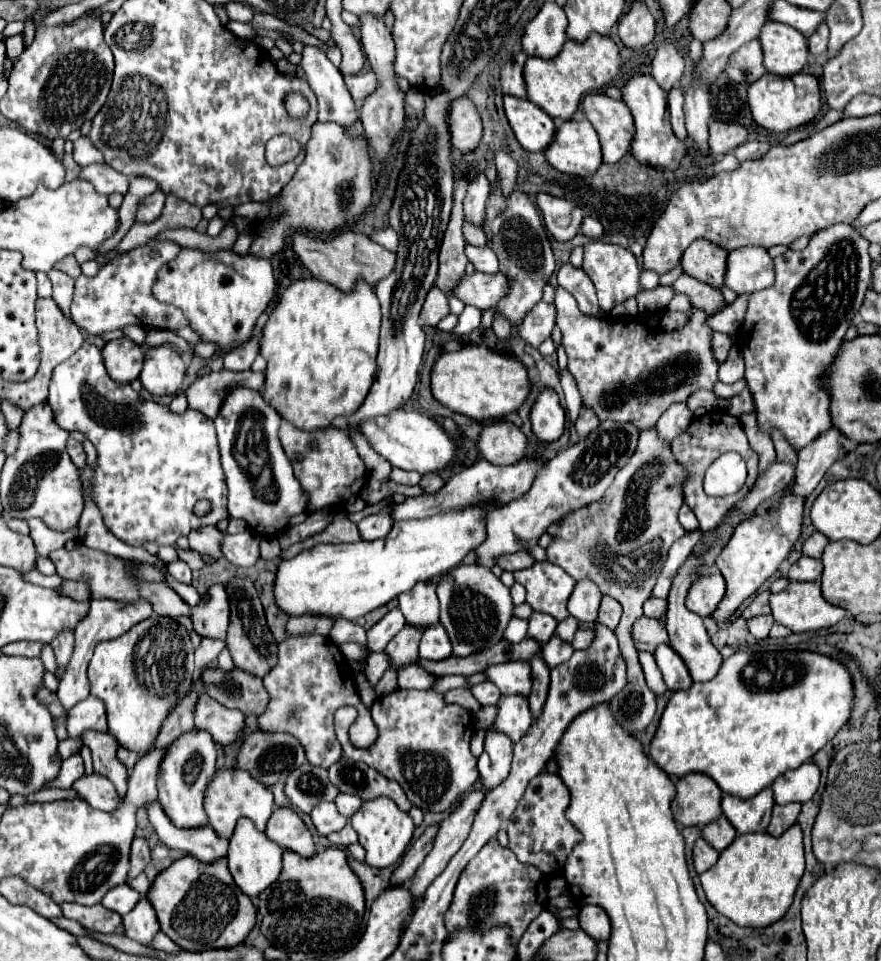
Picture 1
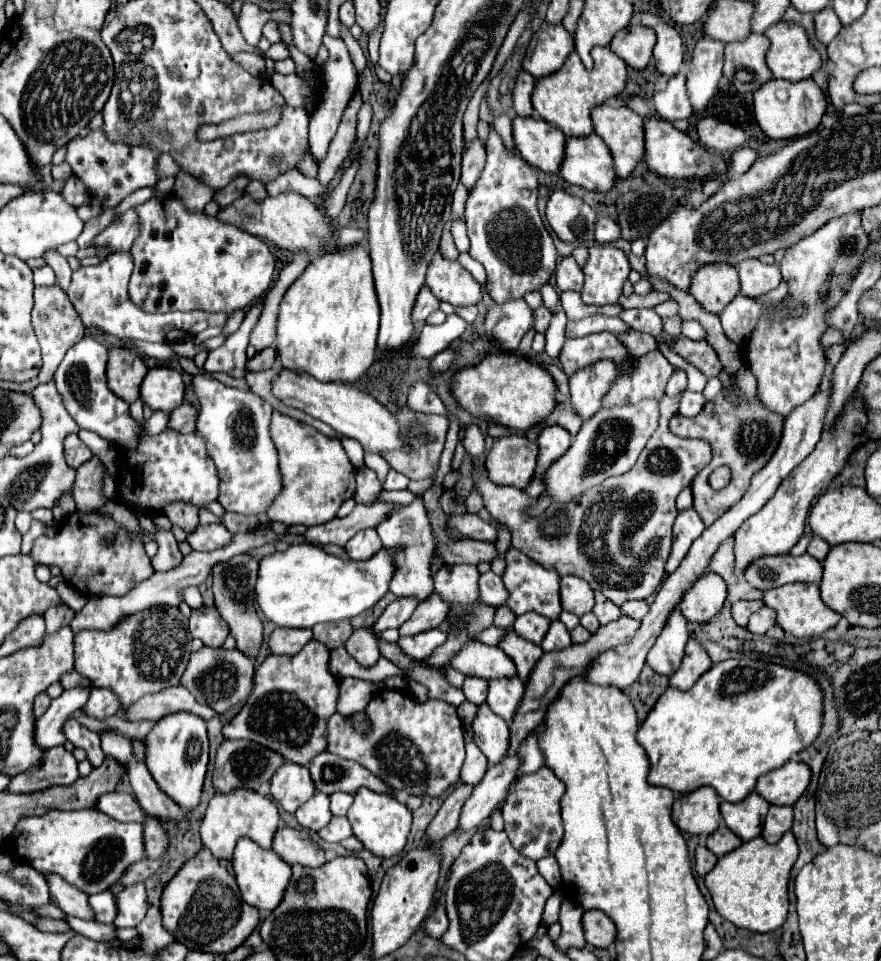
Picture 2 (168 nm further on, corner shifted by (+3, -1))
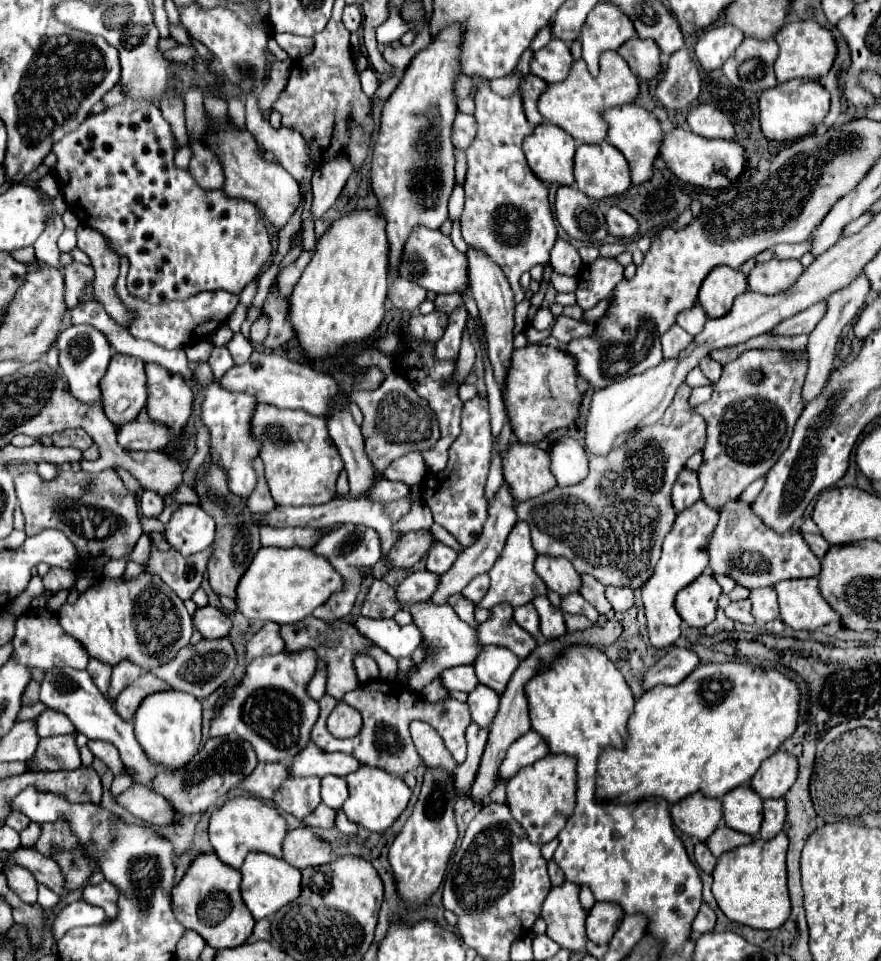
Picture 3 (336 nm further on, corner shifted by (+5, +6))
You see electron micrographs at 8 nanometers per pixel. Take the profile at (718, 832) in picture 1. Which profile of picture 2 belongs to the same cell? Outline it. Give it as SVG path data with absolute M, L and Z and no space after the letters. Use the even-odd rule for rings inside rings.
M724 822L720 824L720 828L718 828L714 834L710 834L710 836L706 838L706 846L708 846L716 856L724 856L724 854L728 854L730 850L734 850L734 848L740 846L740 844L742 844L742 840L738 840L738 836L736 836L734 832L730 832L730 828L726 828Z

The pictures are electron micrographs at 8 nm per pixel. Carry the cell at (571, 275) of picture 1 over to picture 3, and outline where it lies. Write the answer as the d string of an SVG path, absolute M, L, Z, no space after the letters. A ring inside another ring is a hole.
M556 239L552 253L550 253L550 263L554 271L570 275L570 277L576 277L582 269L582 259L578 255L578 249L566 239Z

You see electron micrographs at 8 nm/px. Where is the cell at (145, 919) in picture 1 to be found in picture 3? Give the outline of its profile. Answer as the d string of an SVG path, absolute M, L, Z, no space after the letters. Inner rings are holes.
M102 881L100 885L86 885L82 891L82 899L94 907L104 909L106 917L116 917L116 901L118 901L118 889L108 883Z

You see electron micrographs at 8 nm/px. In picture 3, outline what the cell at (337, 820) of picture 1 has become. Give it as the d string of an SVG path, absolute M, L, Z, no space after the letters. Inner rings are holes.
M288 777L272 799L278 807L282 807L286 813L292 813L294 817L302 819L308 813L316 809L320 803L320 779L318 777L302 777L294 779Z

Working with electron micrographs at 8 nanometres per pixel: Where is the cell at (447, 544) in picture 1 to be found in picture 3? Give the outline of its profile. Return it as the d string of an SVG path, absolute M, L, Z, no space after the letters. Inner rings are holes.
M262 547L236 585L236 609L248 619L274 621L278 625L298 623L308 617L316 605L328 601L340 585L342 577L336 569L332 569L322 557L316 557L312 549Z

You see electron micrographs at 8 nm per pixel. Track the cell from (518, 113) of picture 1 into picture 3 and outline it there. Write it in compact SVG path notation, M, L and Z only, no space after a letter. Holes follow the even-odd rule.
M556 125L534 127L528 141L524 141L524 153L532 173L546 185L572 185L574 183L574 153L576 141L568 137Z

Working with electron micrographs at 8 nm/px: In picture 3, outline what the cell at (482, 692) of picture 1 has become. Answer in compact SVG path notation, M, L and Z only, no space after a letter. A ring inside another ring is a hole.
M460 665L460 667L452 667L452 669L446 669L442 675L440 675L440 683L444 689L452 691L464 691L464 693L470 693L478 681L476 681L476 673L472 669L472 665Z

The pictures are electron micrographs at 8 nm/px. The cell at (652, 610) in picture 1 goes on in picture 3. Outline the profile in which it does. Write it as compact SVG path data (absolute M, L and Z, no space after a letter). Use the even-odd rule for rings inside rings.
M606 587L606 599L616 613L624 613L634 605L634 591L628 587Z

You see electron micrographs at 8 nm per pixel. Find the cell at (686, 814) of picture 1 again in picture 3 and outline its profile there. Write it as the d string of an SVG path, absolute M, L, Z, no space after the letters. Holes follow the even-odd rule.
M694 793L674 803L670 815L682 833L704 843L722 821L722 803L720 799L708 799L702 793Z

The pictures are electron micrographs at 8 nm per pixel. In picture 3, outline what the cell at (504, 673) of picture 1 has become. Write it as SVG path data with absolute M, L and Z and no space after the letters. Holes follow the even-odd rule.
M430 599L422 603L414 603L410 605L410 615L412 615L412 623L422 633L422 645L426 649L426 659L420 665L416 665L414 673L408 679L408 689L412 693L420 693L444 669L456 665L472 665L472 661L476 661L476 653L480 651L480 645L476 645L476 631L468 623L460 621L448 603L436 605Z

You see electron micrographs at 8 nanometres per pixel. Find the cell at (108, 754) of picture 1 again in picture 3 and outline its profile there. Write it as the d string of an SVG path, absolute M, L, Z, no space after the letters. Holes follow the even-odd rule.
M46 709L44 713L40 713L36 719L36 733L40 737L50 737L50 735L64 735L64 733L72 733L74 725L68 721L68 717L64 717L64 713L56 713L52 709Z

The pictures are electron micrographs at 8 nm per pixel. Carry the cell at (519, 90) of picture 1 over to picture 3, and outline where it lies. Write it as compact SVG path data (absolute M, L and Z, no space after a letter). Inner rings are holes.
M536 75L526 77L524 85L522 85L522 89L524 89L524 111L526 111L530 125L534 125L534 127L544 123L544 117L538 111L538 99L546 91L546 87L548 87L548 83Z

